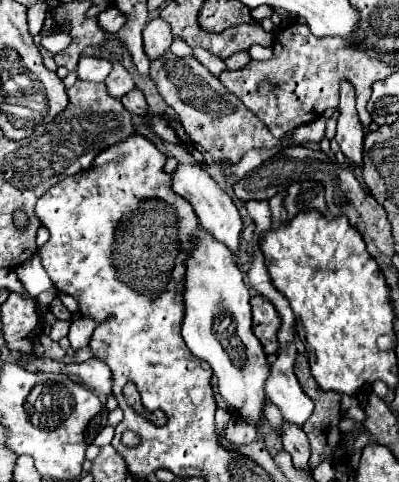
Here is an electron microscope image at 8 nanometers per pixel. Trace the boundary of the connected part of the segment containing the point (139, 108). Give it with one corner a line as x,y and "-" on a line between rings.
131,90
131,94
127,94
127,98
123,98
123,106
127,108
127,112
137,114
137,116
145,116
149,112
149,106
145,102
145,96
141,90

